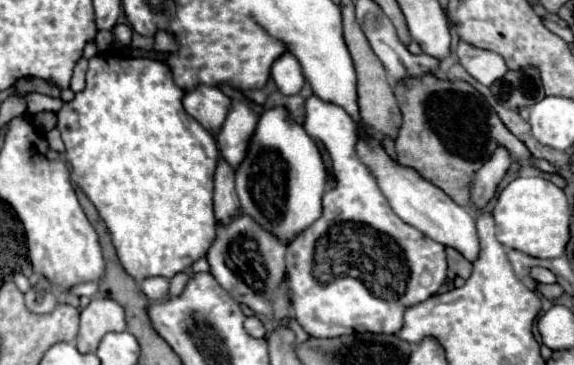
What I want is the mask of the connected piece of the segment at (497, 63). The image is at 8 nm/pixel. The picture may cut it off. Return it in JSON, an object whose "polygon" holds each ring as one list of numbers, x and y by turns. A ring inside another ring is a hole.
{"polygon":[[459,41,457,57,459,63,467,69,467,73,473,75,483,85,491,85,495,79,501,79,507,73,507,65,501,55,473,47,465,41]]}

